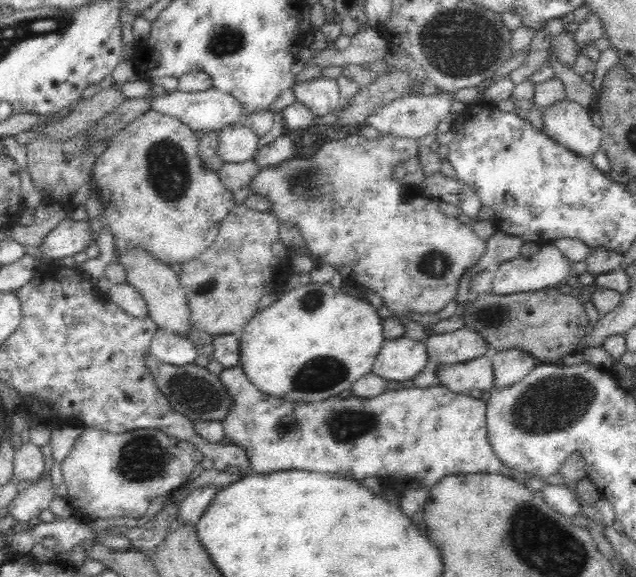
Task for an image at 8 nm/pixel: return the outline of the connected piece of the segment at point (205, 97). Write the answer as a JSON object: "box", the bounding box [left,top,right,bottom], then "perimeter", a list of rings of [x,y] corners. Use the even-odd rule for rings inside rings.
{"box":[149,86,247,133],"perimeter":[[[213,86],[207,90],[194,93],[183,92],[177,89],[163,96],[153,97],[150,101],[151,108],[149,109],[175,116],[191,130],[198,133],[221,130],[224,126],[243,121],[247,115],[247,109],[239,101],[235,100],[233,95],[215,89]]]}

